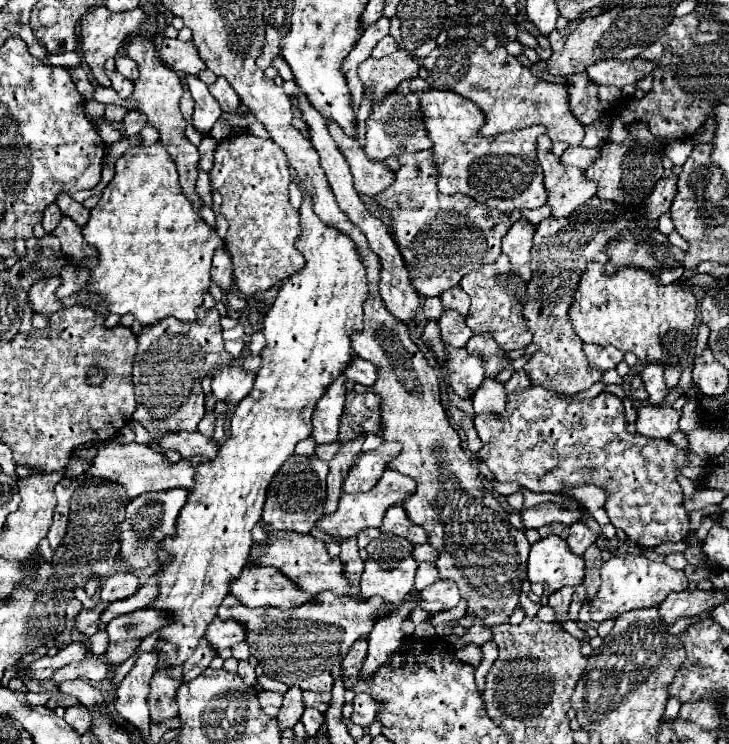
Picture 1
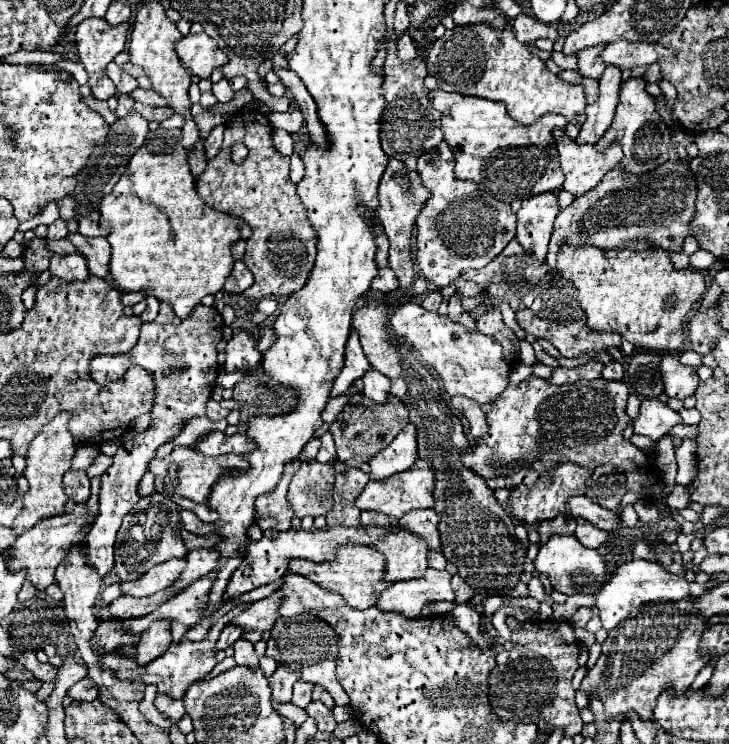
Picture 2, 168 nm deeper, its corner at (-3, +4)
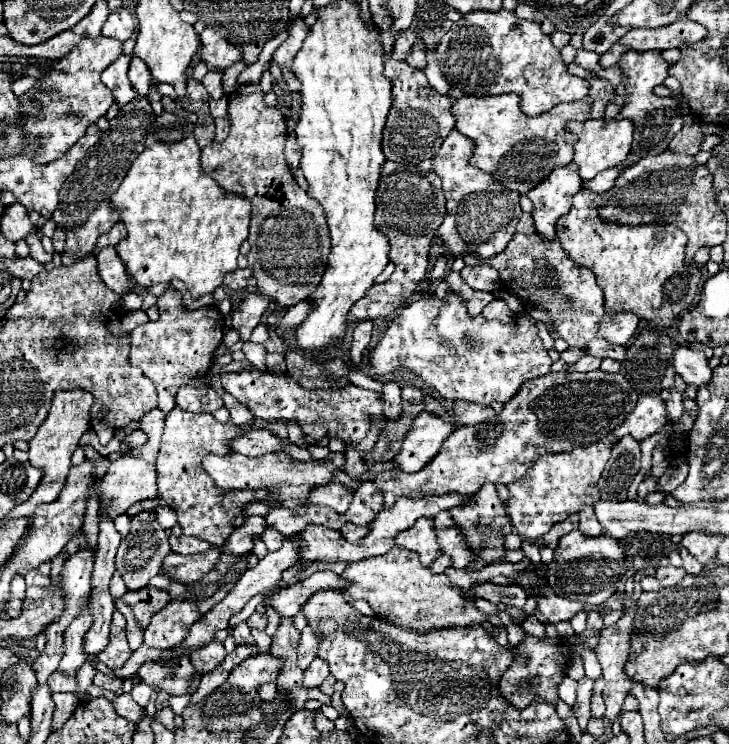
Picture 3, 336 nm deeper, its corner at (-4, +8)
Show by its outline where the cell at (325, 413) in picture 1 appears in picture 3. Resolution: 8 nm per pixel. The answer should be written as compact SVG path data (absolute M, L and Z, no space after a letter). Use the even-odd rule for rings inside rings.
M358 322L358 326L352 332L352 346L350 346L350 364L352 366L360 366L366 348L370 344L370 336L372 336L372 322Z

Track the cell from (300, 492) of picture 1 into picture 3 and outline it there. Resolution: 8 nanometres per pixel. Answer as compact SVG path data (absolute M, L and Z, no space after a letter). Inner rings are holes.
M332 478L326 486L314 486L306 498L306 504L328 506L340 514L348 510L350 502L352 502L352 494L344 490L344 486L336 478Z

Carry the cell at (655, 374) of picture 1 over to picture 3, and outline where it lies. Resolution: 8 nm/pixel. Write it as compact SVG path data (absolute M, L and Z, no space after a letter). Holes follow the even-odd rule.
M688 346L676 348L672 356L672 364L674 364L676 374L680 374L682 380L692 386L708 384L712 376L712 370L708 366L708 358L704 356L704 352L694 352Z

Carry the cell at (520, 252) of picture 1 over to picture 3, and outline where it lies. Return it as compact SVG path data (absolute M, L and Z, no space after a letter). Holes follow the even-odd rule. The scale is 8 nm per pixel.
M572 164L568 168L558 168L556 172L552 172L552 176L548 176L548 180L544 180L544 184L538 184L536 188L532 188L532 192L528 192L526 196L532 200L532 218L534 218L534 226L536 232L540 236L544 236L546 240L556 240L556 220L568 212L568 208L572 206L572 196L580 190L582 180L576 178L576 168L572 168Z

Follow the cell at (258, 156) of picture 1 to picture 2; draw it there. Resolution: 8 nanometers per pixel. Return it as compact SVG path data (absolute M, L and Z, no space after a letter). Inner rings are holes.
M243 108L237 110L225 128L225 142L223 142L221 152L215 158L207 160L207 168L197 178L197 192L211 208L241 216L253 230L253 236L247 240L247 250L245 250L243 262L253 272L255 282L243 294L247 298L255 298L255 300L261 300L265 296L287 298L287 296L299 292L299 288L303 288L303 284L307 282L307 276L311 274L311 268L313 268L315 256L317 256L315 230L311 228L311 224L307 220L307 210L297 196L295 184L289 180L289 158L281 156L275 150L271 134L273 134L273 126L265 114L261 114L259 110L243 110ZM235 142L243 142L249 150L249 156L241 164L235 164L231 160L231 144L235 144Z

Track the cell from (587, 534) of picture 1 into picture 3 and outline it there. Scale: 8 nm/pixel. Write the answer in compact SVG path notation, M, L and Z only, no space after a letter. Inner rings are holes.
M590 506L584 508L578 516L580 516L580 526L578 526L578 530L580 530L584 536L600 536L600 534L604 534L604 528L602 528L602 524L596 520L594 510L592 510Z

